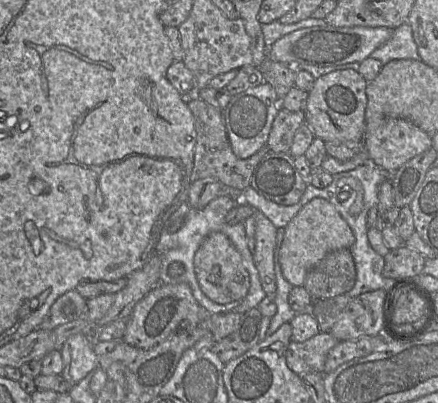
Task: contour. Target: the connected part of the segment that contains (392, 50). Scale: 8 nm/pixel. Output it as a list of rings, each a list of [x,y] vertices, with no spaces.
[[[404,23],[395,28],[390,40],[376,49],[371,57],[383,64],[400,59],[420,60],[410,25]]]

